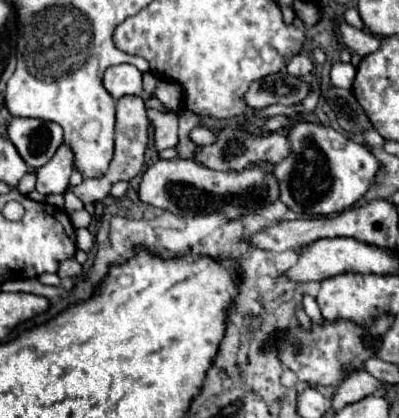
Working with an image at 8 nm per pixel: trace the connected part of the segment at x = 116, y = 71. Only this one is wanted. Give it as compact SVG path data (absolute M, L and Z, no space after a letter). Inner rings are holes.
M119 64L119 66L111 66L107 68L105 76L103 76L103 84L107 88L107 92L119 100L121 96L127 94L141 94L141 72L131 66L131 64Z

